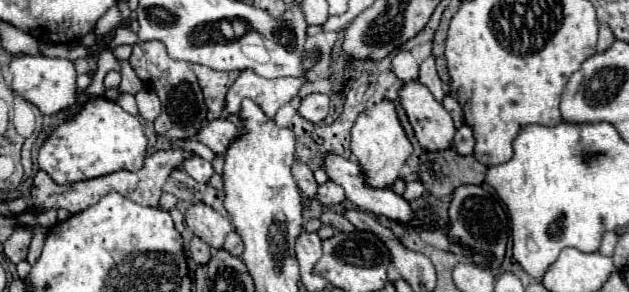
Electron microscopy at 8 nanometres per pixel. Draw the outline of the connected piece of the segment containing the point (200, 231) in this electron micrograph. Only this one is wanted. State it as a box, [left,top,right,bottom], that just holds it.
[185,205,233,249]

